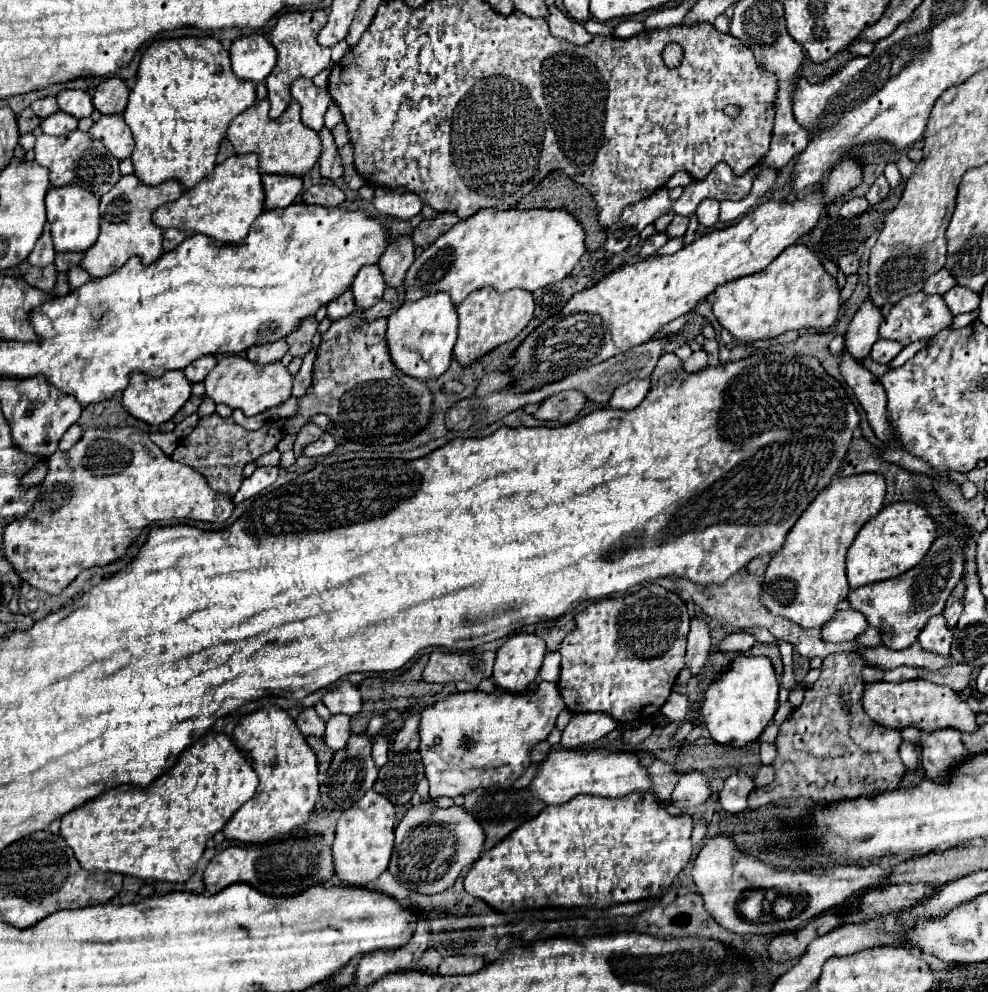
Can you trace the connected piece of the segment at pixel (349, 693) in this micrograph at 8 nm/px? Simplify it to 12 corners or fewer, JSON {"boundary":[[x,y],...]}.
{"boundary":[[342,681],[322,701],[332,715],[362,709],[360,691]]}

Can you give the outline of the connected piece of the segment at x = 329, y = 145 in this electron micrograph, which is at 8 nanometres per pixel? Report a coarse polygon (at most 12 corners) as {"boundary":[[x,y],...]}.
{"boundary":[[322,129],[320,175],[342,177],[338,147],[330,129]]}

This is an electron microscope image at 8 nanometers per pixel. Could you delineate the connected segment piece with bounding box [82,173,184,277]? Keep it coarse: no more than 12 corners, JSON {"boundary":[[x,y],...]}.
{"boundary":[[124,175],[100,199],[100,235],[82,267],[92,277],[128,257],[162,255],[156,207],[184,193],[176,179]]}

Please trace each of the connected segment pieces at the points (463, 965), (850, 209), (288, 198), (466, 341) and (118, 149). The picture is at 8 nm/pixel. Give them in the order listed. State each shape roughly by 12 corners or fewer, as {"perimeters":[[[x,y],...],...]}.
{"perimeters":[[[450,955],[440,963],[440,975],[468,975],[484,967],[484,957]],[[866,197],[848,199],[840,217],[854,217],[868,209]],[[262,175],[264,209],[288,207],[302,177]],[[492,287],[460,303],[454,357],[470,365],[532,319],[532,293]],[[102,115],[88,133],[116,159],[134,151],[122,115]]]}

